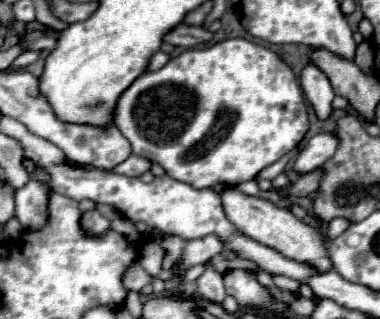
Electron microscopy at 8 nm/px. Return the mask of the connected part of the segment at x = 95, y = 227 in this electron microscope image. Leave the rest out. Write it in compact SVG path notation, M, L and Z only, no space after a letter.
M94 209L94 211L84 213L84 215L82 215L82 219L80 219L80 225L82 225L84 233L86 233L86 235L90 235L90 237L102 235L102 233L106 233L106 231L110 229L110 221L108 221L106 217L102 217L96 209Z

